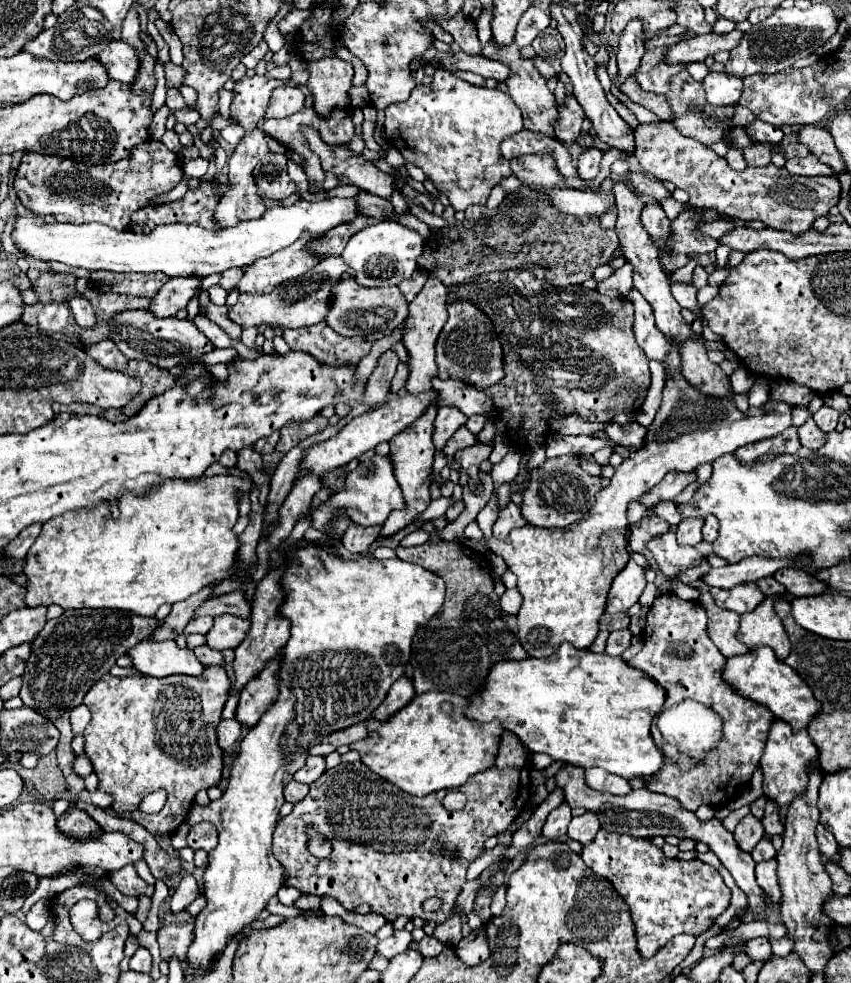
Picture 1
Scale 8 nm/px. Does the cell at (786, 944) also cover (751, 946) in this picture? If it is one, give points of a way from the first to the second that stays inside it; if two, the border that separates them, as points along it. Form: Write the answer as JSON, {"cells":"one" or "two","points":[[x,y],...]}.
{"cells":"two","points":[[769,937],[770,943],[772,945],[773,956]]}

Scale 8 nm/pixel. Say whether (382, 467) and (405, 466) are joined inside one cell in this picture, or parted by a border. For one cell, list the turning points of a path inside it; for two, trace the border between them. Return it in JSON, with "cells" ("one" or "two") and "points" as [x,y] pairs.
{"cells":"two","points":[[382,526],[392,511],[400,510],[406,506],[406,501],[403,500],[401,494],[400,484],[394,473],[394,464],[390,454]]}

